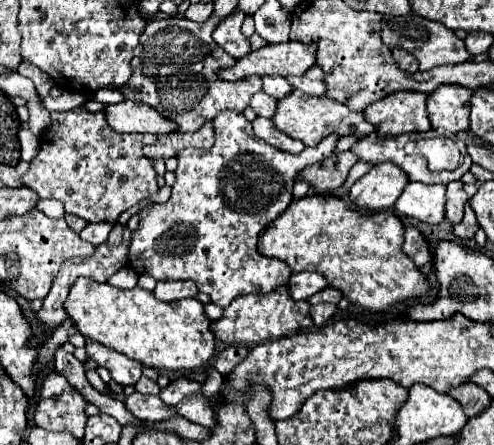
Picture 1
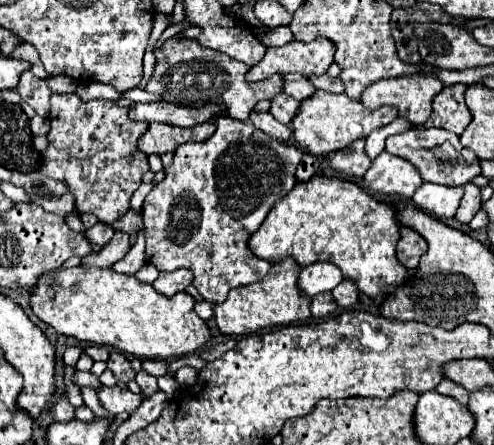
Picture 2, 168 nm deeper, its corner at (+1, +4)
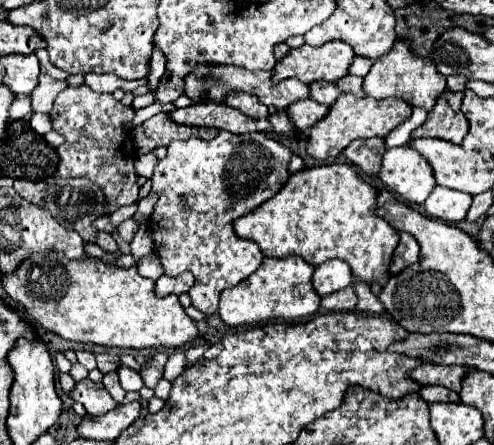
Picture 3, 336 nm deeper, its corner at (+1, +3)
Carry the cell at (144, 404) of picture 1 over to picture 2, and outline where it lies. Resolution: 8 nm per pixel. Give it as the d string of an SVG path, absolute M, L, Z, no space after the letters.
M102 387L98 391L98 399L100 403L114 415L118 413L134 413L140 403L144 401L142 393L132 393L130 389L122 389L122 387Z

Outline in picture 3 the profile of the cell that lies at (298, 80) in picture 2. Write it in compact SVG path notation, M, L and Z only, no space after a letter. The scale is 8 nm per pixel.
M322 80L312 84L310 88L312 88L312 100L318 100L320 104L328 104L328 106L334 104L342 94L342 90L336 84L324 84Z

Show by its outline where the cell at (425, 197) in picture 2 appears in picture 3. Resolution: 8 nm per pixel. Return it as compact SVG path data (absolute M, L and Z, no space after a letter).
M436 186L434 192L428 196L428 200L424 202L424 210L430 218L438 218L444 222L460 222L466 218L470 204L472 194Z

